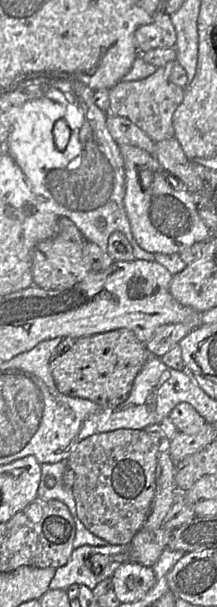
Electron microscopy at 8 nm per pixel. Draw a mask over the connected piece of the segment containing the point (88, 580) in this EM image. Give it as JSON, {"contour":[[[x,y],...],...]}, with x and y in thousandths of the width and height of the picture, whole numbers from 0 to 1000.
{"contour":[[[548,898],[373,900],[346,903],[313,926],[253,937],[253,946],[226,962],[226,972],[304,972],[323,965],[392,965],[415,970],[484,954],[507,954],[530,937],[558,928],[493,928],[452,946],[415,937],[401,926],[410,916],[438,913],[544,913]]]}

